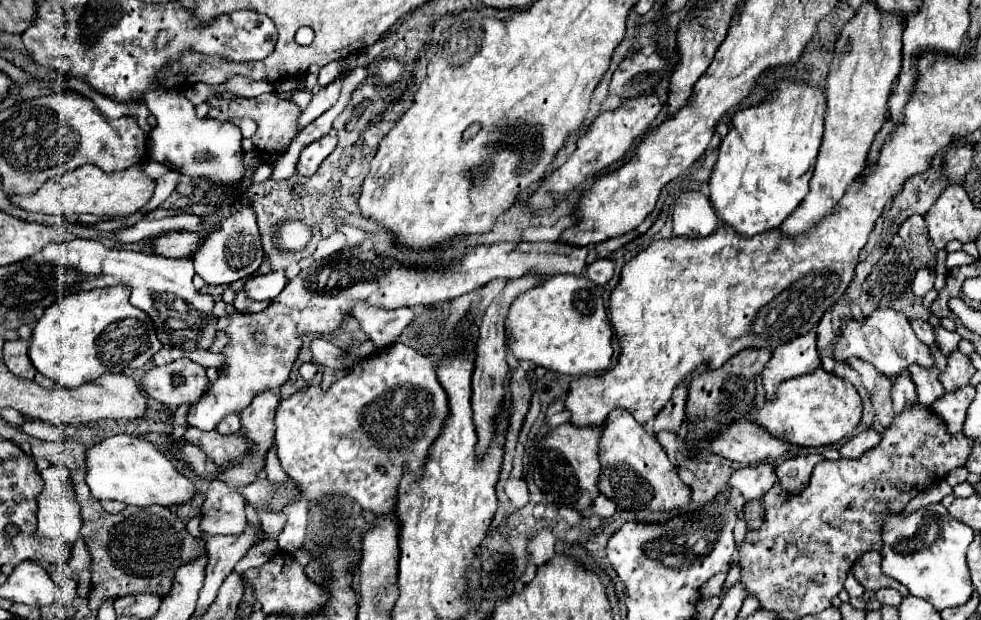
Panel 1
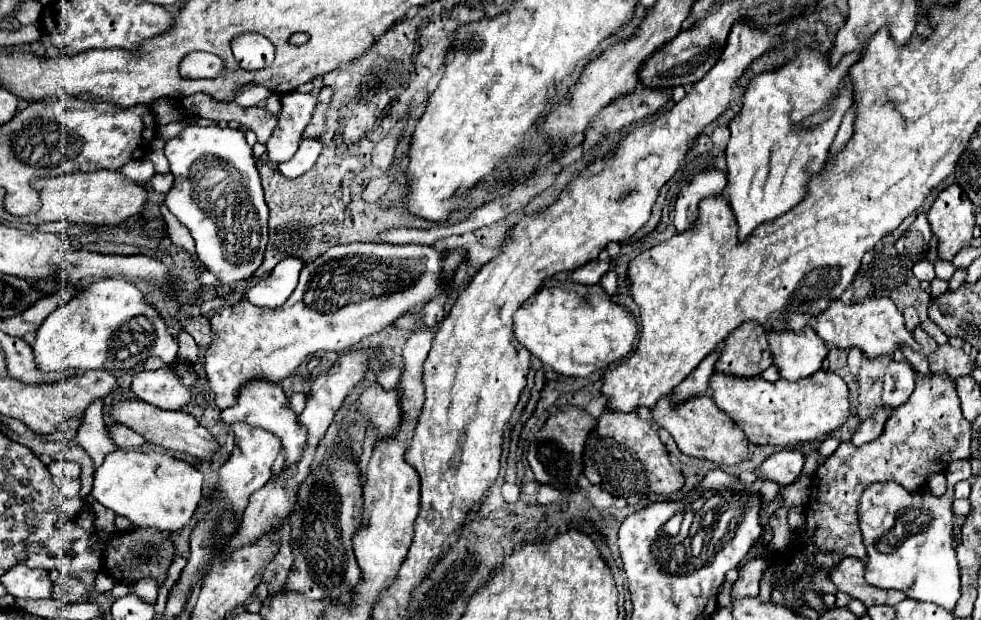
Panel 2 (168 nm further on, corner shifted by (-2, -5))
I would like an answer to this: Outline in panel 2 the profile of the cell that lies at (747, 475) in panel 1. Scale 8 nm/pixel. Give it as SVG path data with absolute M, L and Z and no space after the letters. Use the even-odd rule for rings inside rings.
M783 449L769 455L767 461L761 465L761 471L765 473L767 479L777 481L779 485L789 485L799 477L803 463L805 463L805 457L801 451Z

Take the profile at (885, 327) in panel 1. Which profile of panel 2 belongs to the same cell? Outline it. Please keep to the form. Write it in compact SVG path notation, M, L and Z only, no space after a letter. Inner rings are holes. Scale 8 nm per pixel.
M867 297L857 303L843 303L841 299L831 301L831 305L821 313L821 317L817 317L815 331L831 347L837 347L837 349L857 347L869 359L885 355L885 353L893 353L893 349L901 345L919 349L919 343L905 329L903 313L887 297Z

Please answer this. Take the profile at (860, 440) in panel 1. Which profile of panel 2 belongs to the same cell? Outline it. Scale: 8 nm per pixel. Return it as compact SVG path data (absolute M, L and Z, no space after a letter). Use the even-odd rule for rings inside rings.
M885 407L885 409L875 409L875 413L873 413L869 419L863 419L863 421L859 423L857 431L853 433L851 443L853 443L853 445L865 445L865 443L875 441L875 439L883 433L883 427L885 427L887 417L889 417L887 407Z

